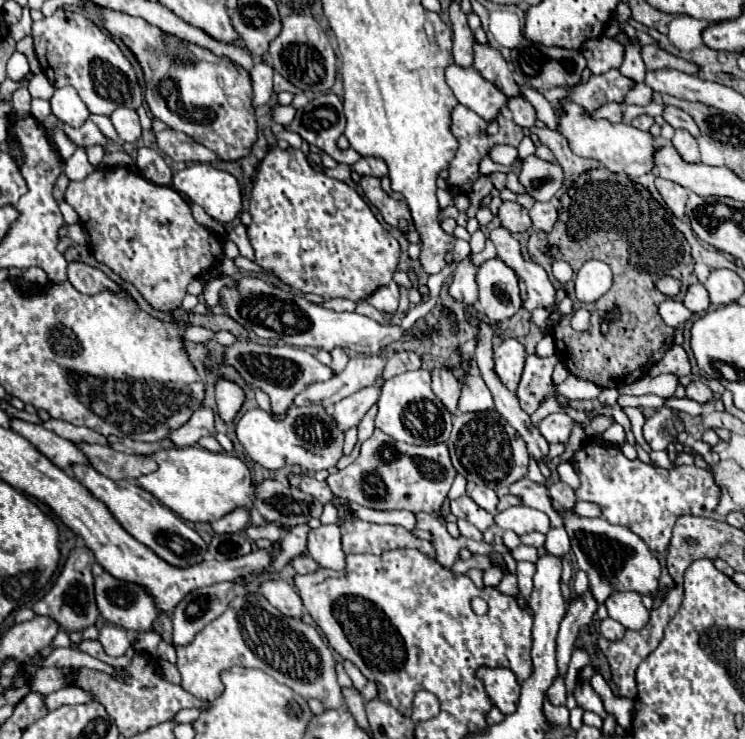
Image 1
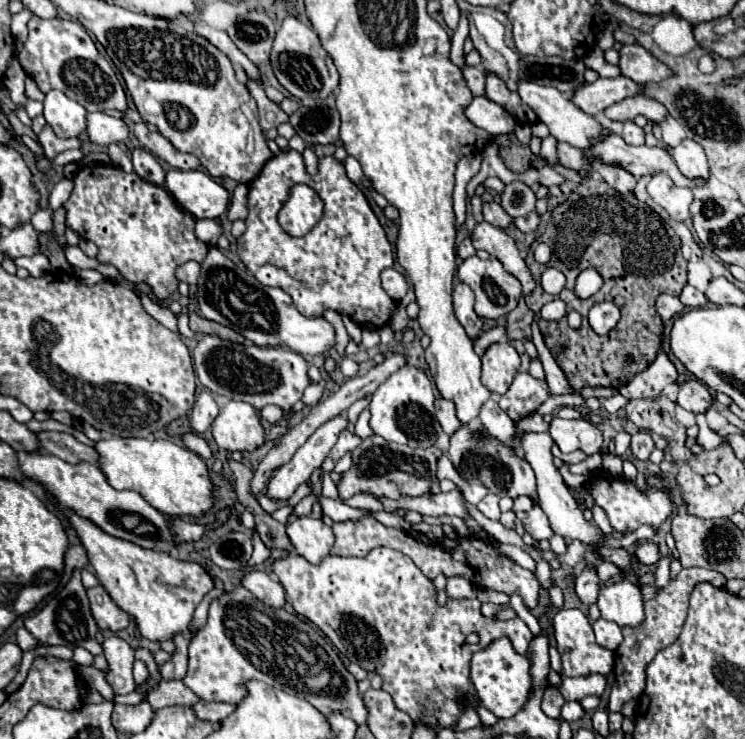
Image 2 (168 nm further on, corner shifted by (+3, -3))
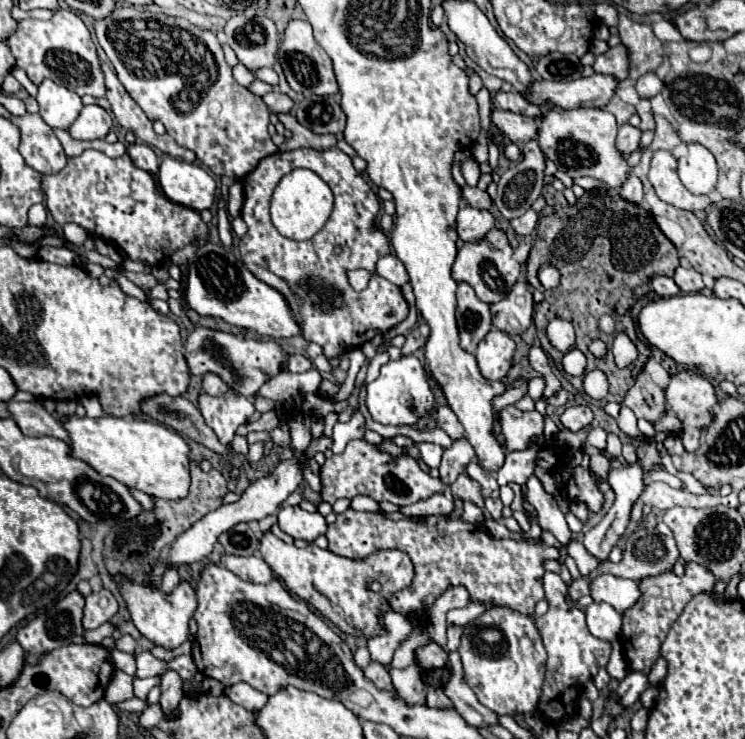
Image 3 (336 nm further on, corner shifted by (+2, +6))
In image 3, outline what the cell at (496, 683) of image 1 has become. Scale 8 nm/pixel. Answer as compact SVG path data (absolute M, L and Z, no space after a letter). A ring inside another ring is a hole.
M508 607L488 609L464 625L458 653L464 665L464 679L484 707L498 715L536 711L546 673L546 649L532 617ZM474 623L478 625L474 627ZM492 625L496 625L498 635L484 641L478 631Z

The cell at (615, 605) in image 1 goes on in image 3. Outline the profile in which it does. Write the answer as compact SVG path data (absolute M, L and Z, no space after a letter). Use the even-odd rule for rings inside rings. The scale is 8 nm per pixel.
M598 575L590 583L590 595L596 603L604 601L612 605L618 613L624 613L638 601L640 589L638 589L638 583L632 579L622 579L614 575Z

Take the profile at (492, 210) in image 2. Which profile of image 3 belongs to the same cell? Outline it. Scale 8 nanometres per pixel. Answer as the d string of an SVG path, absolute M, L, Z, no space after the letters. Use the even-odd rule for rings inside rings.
M464 187L462 189L462 199L470 205L470 207L478 207L478 209L490 209L492 199L488 197L486 191L480 191L478 187Z

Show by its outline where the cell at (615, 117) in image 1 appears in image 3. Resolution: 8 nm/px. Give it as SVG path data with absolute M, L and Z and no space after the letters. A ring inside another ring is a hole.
M646 73L646 75L642 75L640 79L638 79L638 83L636 83L636 91L640 93L640 97L654 97L656 93L660 93L662 91L662 81L658 79L658 75L654 75L654 73Z

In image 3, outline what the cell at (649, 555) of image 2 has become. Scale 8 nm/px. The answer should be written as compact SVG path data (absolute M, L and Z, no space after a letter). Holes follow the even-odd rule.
M640 525L628 539L626 539L626 549L624 549L624 559L620 563L610 563L606 561L604 565L600 565L596 571L592 571L590 575L584 575L580 577L578 581L572 581L572 585L568 587L568 595L572 601L584 597L590 593L590 581L600 575L600 573L612 573L616 577L624 577L624 579L634 579L634 581L642 581L644 577L656 577L656 575L662 575L662 573L668 573L674 569L674 565L678 563L680 559L680 553L676 549L676 543L672 537L666 537L666 535L660 535L654 527L646 527L646 525Z

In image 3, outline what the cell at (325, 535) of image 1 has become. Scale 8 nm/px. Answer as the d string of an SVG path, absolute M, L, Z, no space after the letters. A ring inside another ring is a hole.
M282 507L278 511L278 525L284 533L292 535L294 539L314 541L318 535L326 533L326 519L320 513L304 511L302 507Z

